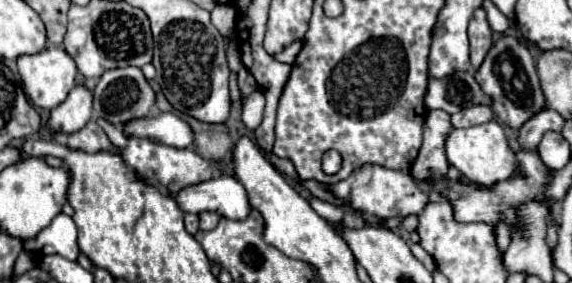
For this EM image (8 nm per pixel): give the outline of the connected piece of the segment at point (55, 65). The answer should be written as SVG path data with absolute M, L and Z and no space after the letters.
M49 45L43 53L37 55L23 55L17 59L17 67L19 67L19 75L23 79L23 87L27 97L31 99L33 105L43 107L43 109L53 109L59 103L63 103L63 99L69 95L69 91L75 87L75 77L77 77L77 67L75 61L67 55L65 49L61 47L53 47Z

